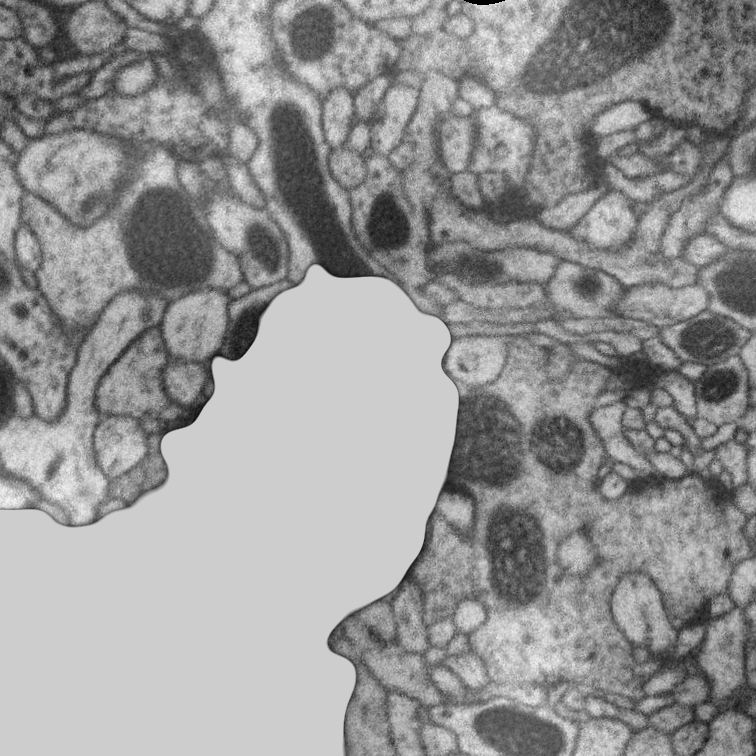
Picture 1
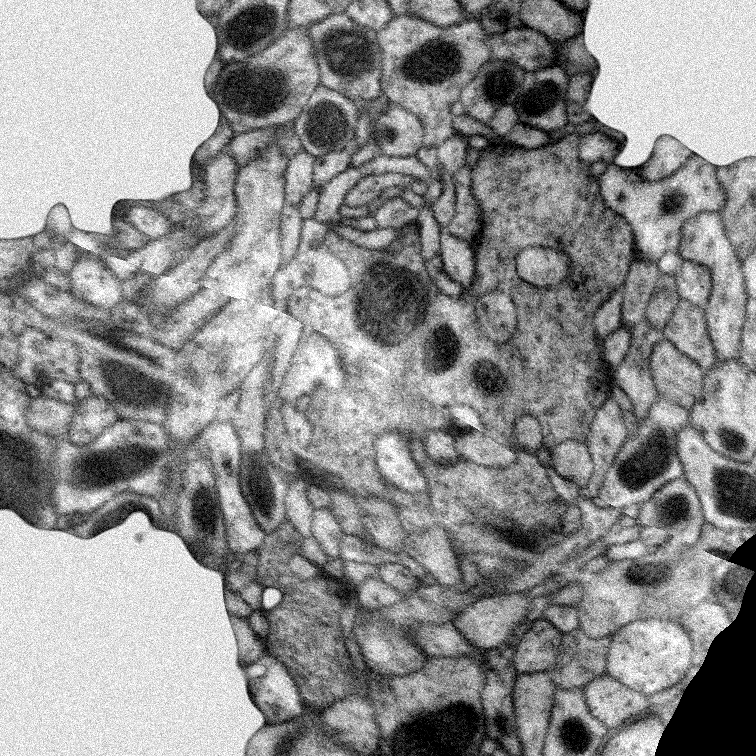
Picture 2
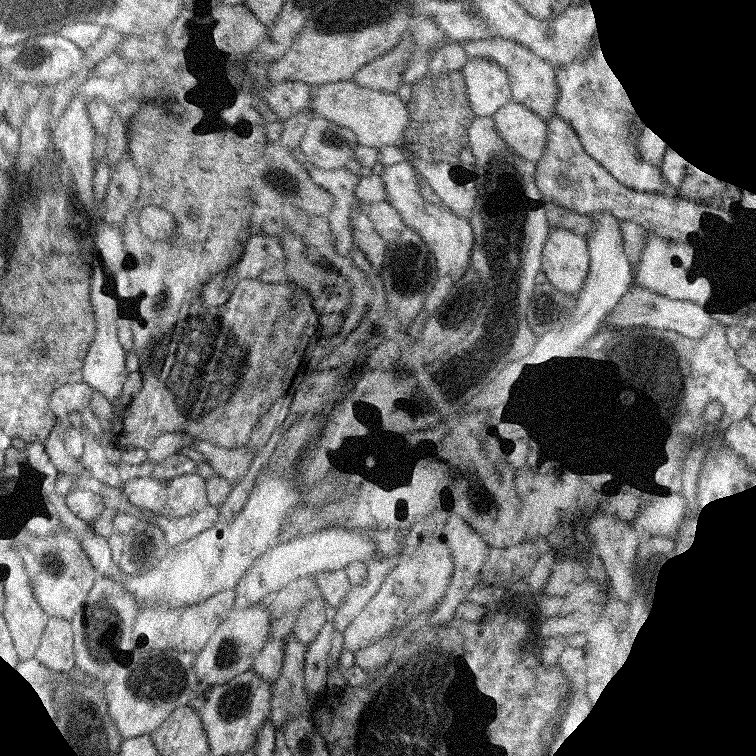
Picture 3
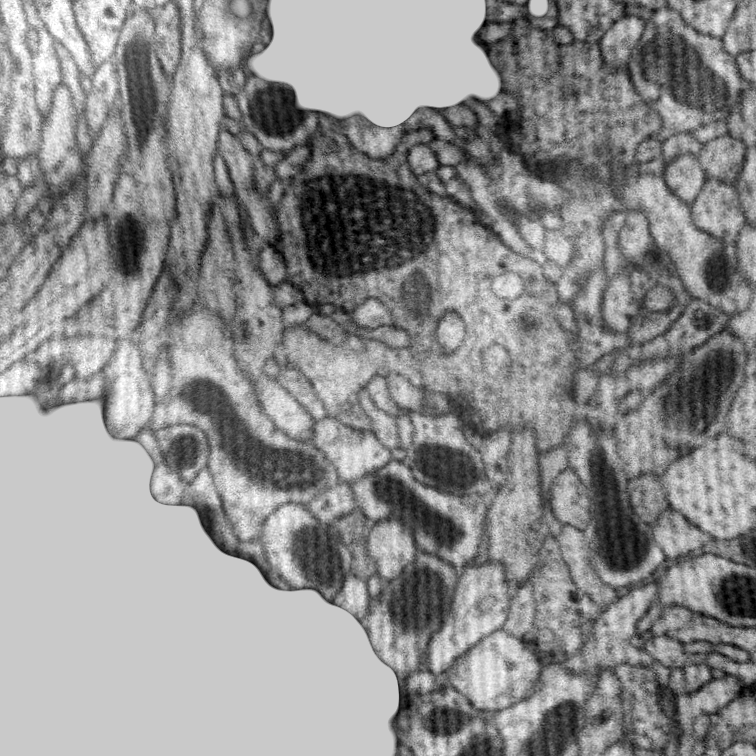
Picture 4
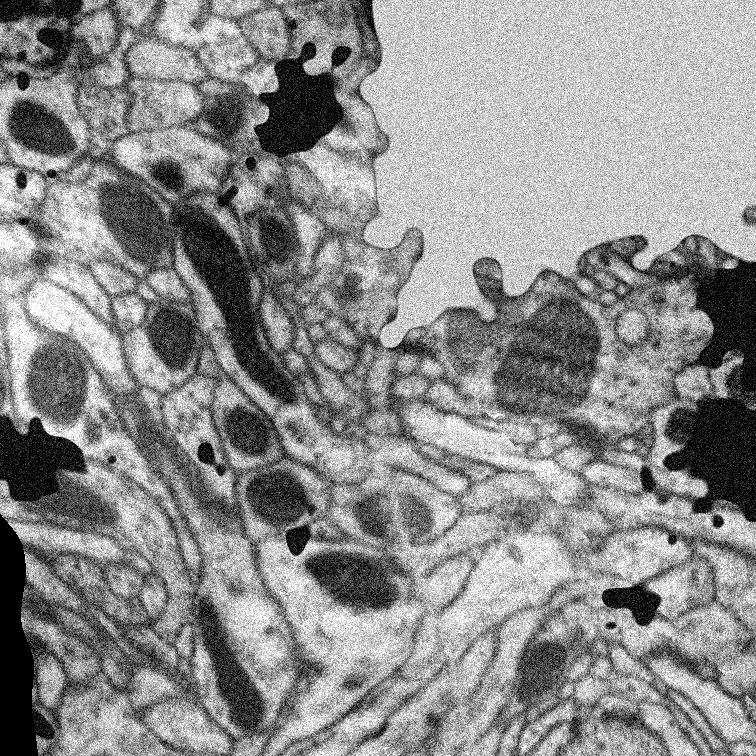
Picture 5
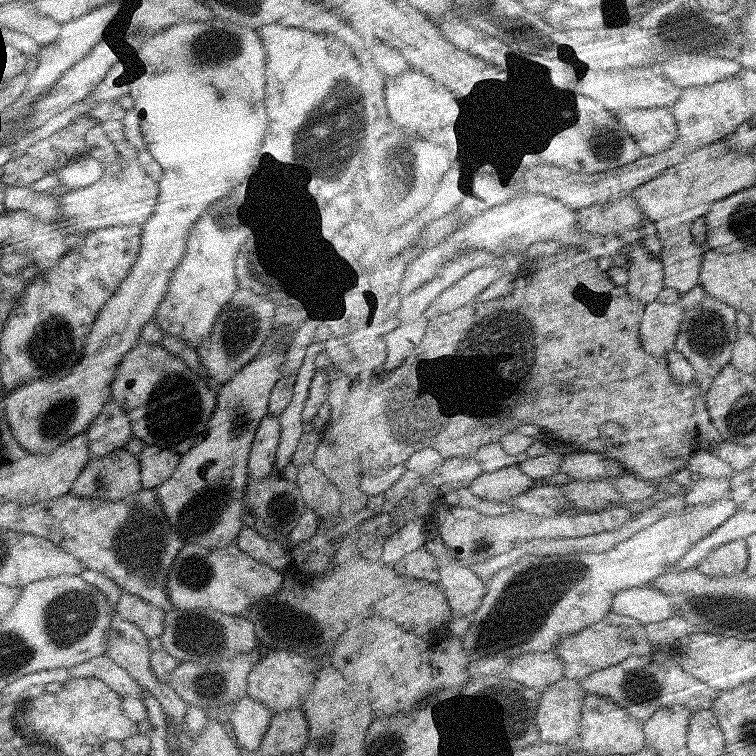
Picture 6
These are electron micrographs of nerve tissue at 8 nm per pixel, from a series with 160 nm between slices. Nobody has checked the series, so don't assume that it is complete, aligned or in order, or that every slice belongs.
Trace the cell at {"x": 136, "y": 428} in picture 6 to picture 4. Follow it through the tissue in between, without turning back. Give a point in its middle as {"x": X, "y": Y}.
{"x": 309, "y": 554}

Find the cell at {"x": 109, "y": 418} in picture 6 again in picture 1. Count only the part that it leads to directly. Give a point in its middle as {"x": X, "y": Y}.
{"x": 120, "y": 445}

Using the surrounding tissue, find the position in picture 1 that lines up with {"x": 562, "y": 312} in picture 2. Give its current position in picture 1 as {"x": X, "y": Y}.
{"x": 606, "y": 623}

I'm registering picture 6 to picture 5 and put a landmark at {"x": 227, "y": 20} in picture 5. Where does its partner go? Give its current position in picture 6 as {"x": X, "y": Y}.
{"x": 257, "y": 745}

